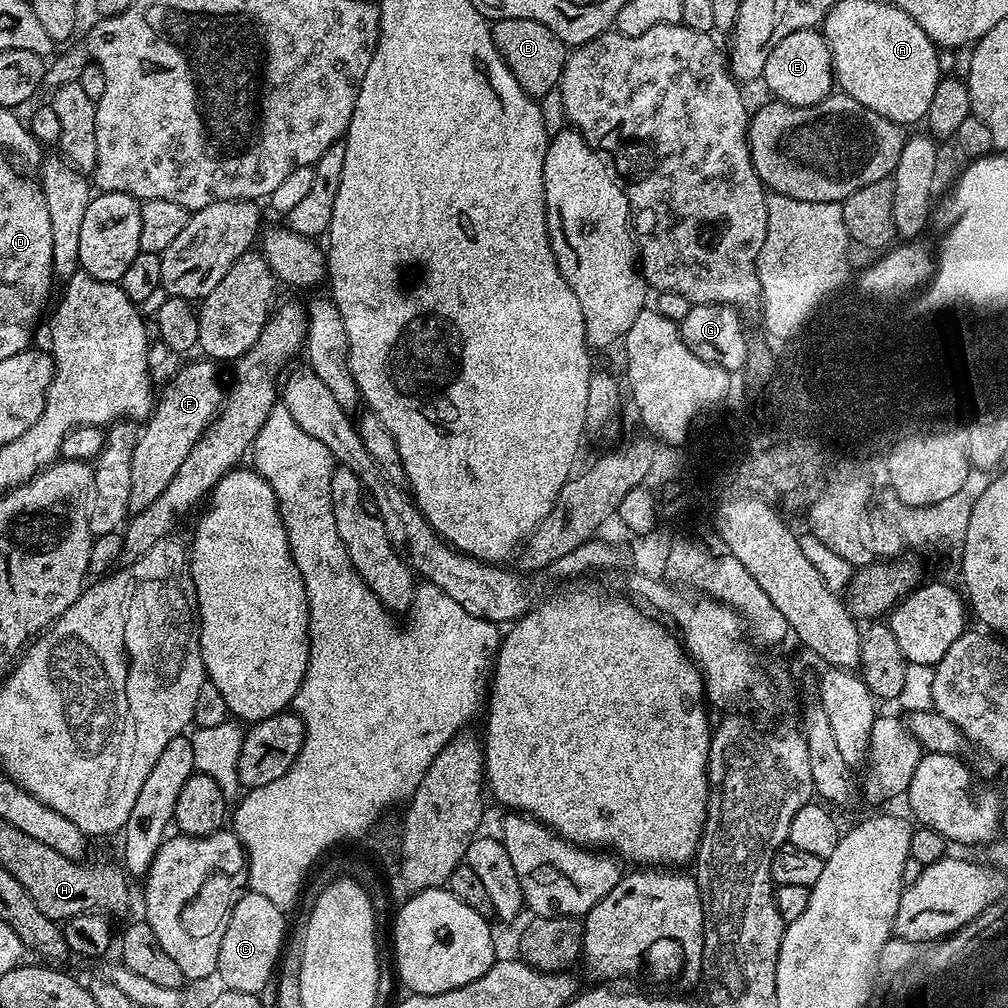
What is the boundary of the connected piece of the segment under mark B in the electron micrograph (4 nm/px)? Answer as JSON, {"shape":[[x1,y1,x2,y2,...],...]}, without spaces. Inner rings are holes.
{"shape":[[526,18,497,20,492,24,492,37,498,46,500,56,514,74,514,78,518,78,527,96,541,98,558,88,566,59,566,45,549,28,542,26,542,22]]}

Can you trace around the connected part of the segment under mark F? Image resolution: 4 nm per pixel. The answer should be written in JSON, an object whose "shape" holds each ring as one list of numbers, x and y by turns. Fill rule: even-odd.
{"shape":[[204,358,184,365,166,384,153,403,152,413,143,423,135,444,130,466,130,514,146,510,157,500,178,467,193,449,194,442,215,419,223,407,224,386,221,386,215,363]]}

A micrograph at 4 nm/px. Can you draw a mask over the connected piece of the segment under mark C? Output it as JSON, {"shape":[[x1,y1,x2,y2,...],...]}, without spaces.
{"shape":[[251,890,245,891,243,896,232,907,232,913,226,926,226,934,222,934,222,946,218,950,218,980,221,980,223,987,230,992,255,992,263,993,263,988,273,983,274,973,278,968,278,961,281,959,286,943,286,924,284,928,285,909,274,906,270,898]]}

